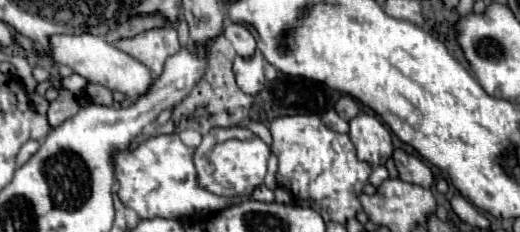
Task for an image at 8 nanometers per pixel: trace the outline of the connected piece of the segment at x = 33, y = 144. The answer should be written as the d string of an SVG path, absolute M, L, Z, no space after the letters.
M28 140L20 152L18 152L18 160L16 160L16 166L20 168L22 164L26 164L26 160L30 160L30 156L34 156L34 152L40 148L40 142L38 140Z

